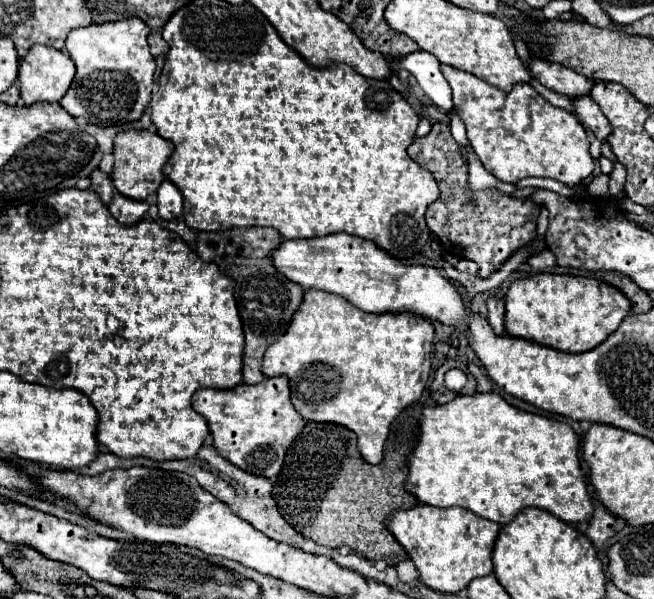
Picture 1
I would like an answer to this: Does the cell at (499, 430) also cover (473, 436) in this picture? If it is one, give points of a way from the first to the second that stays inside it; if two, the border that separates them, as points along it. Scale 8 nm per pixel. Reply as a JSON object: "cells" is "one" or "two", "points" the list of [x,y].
{"cells":"one","points":[[483,441]]}

